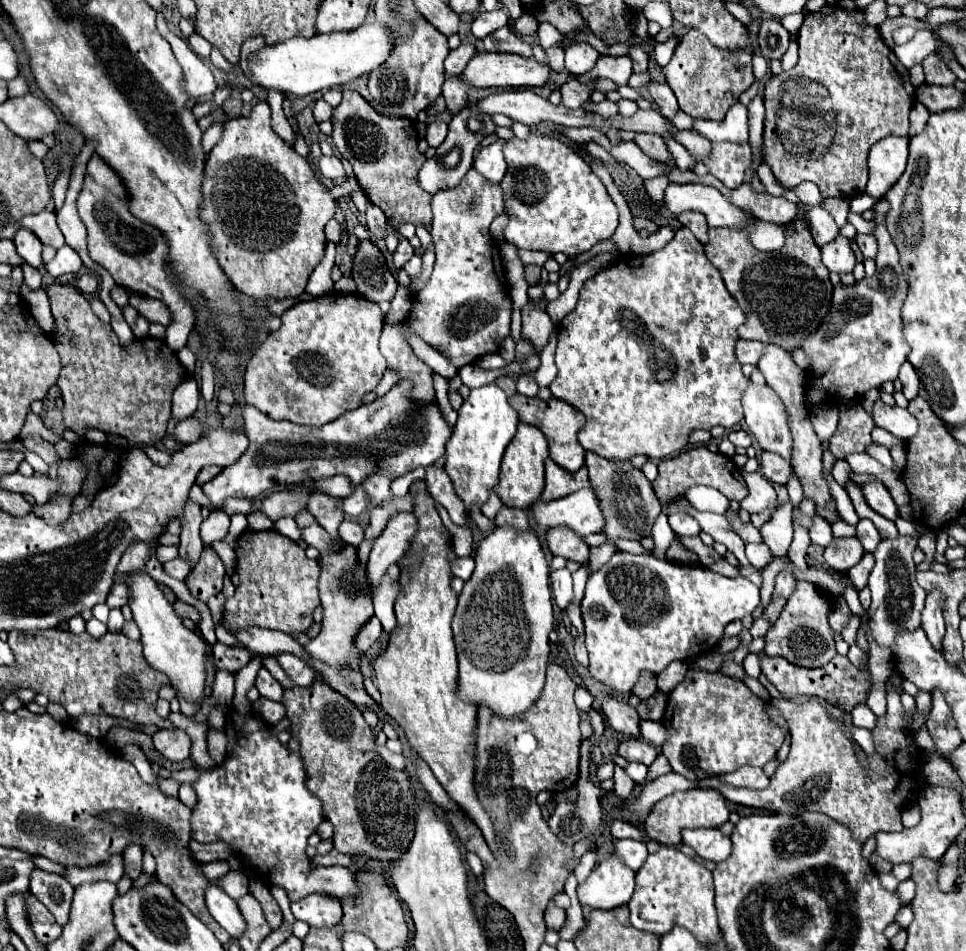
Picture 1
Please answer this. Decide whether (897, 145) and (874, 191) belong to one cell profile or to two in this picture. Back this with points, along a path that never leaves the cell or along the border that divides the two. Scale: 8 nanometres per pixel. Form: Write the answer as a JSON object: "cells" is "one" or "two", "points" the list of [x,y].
{"cells":"one","points":[[881,184]]}

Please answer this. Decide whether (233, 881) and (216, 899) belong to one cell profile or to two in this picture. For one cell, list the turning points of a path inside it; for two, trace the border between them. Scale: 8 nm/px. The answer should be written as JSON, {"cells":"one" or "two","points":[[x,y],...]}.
{"cells":"two","points":[[213,884],[218,885],[218,887],[224,889],[224,891],[228,893],[228,895],[232,899],[234,899],[234,901],[236,901]]}

